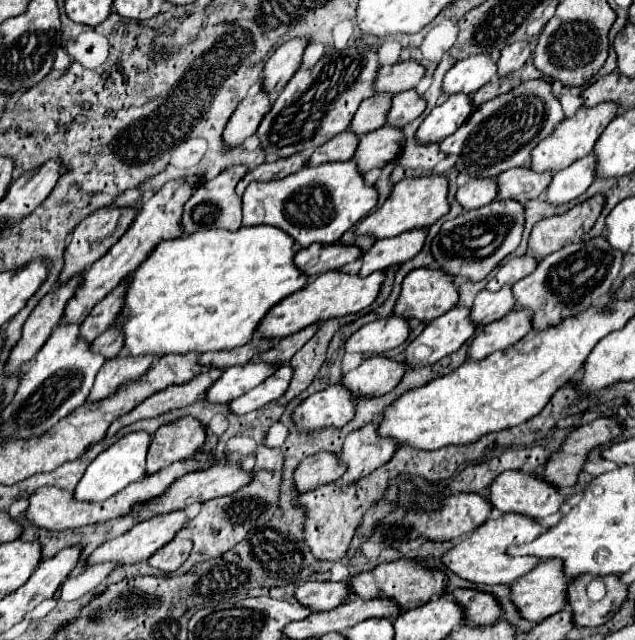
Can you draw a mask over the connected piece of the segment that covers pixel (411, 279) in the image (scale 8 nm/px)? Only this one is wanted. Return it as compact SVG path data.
M416 268L404 278L402 294L396 302L394 314L400 314L406 319L418 318L420 322L428 324L434 318L446 314L450 308L454 308L458 302L458 296L460 294L458 294L458 288L454 284L454 276L450 276L442 270L436 270L436 268Z

